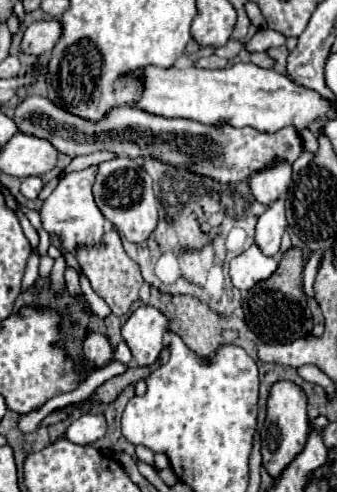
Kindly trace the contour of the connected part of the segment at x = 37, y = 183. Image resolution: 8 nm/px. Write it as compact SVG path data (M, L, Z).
M27 177L27 179L23 179L23 183L21 183L21 193L23 193L27 199L37 199L37 195L39 195L41 189L43 189L41 177Z

